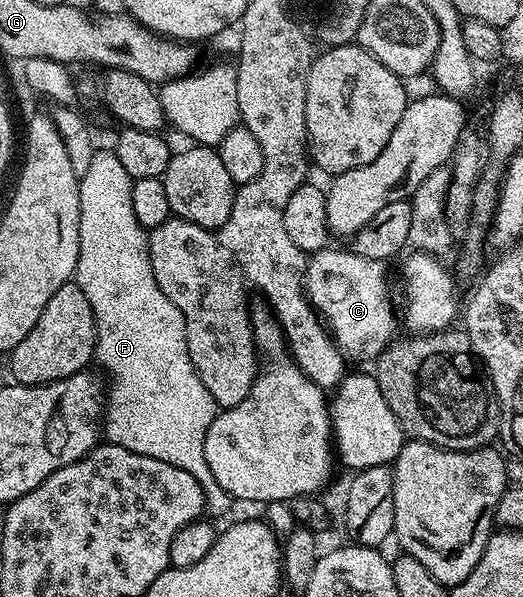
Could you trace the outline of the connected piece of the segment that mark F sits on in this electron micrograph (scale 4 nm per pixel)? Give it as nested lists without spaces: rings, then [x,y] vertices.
[[[112,150],[95,151],[92,166],[88,166],[88,174],[81,176],[78,181],[80,254],[78,255],[78,265],[74,271],[73,279],[80,286],[80,290],[84,290],[84,294],[92,306],[92,314],[94,315],[94,360],[110,375],[110,388],[108,384],[104,392],[104,436],[109,443],[124,446],[124,450],[132,450],[136,454],[144,454],[148,458],[160,458],[160,462],[168,462],[172,466],[180,466],[180,470],[188,470],[188,474],[192,474],[192,478],[196,478],[196,482],[200,482],[202,492],[206,495],[205,511],[211,512],[211,514],[209,513],[211,517],[222,516],[229,510],[230,504],[232,505],[232,498],[223,490],[220,482],[216,482],[216,478],[212,478],[212,470],[208,470],[208,462],[204,458],[204,450],[202,449],[202,443],[208,434],[208,426],[212,426],[212,422],[218,416],[220,409],[218,403],[212,398],[212,394],[208,394],[204,382],[200,382],[200,374],[196,374],[196,366],[192,366],[192,358],[188,354],[188,346],[186,345],[184,314],[180,314],[180,310],[176,310],[176,306],[172,306],[172,302],[168,302],[164,290],[160,290],[160,286],[156,286],[156,278],[152,274],[152,262],[150,261],[148,232],[147,229],[140,226],[140,222],[136,222],[136,213],[132,210],[133,185],[134,181],[131,180],[128,170],[124,170],[124,166],[120,166],[120,158],[116,158],[116,154]]]

